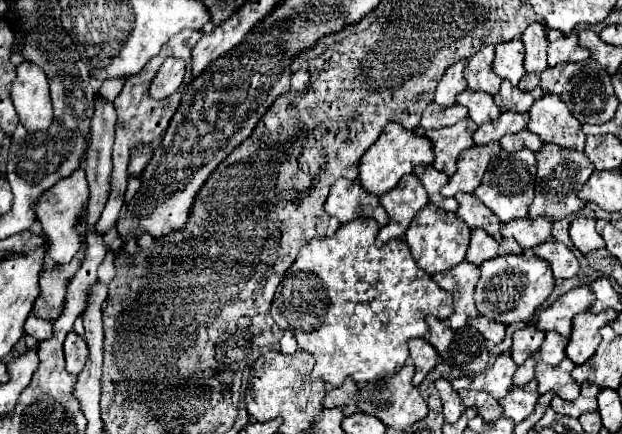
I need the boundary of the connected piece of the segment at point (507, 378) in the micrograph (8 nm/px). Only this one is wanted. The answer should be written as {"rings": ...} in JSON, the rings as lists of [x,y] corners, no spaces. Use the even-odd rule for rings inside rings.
{"rings":[[[500,354],[496,356],[494,364],[478,374],[476,378],[458,378],[458,380],[452,380],[452,386],[454,390],[462,390],[462,388],[468,388],[468,390],[484,390],[488,394],[492,394],[496,400],[504,398],[510,388],[512,388],[512,374],[516,372],[516,364],[514,360],[510,358],[510,354]]]}

